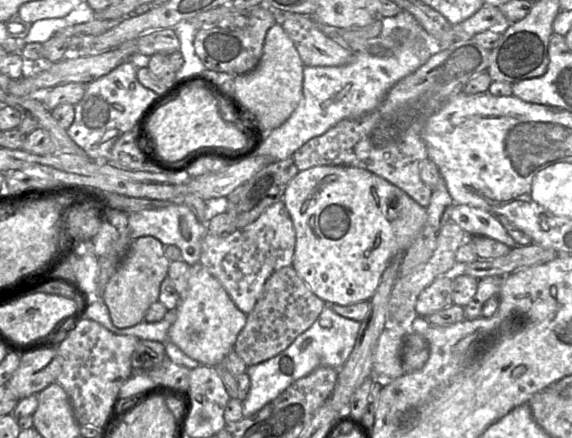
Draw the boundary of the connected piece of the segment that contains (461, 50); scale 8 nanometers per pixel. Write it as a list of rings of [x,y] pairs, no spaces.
[[[473,39],[454,42],[449,48],[433,54],[415,72],[397,82],[388,92],[382,103],[372,112],[359,118],[343,119],[325,134],[315,137],[298,149],[294,163],[300,171],[317,166],[346,166],[365,169],[384,178],[407,193],[419,205],[427,208],[433,191],[422,181],[422,163],[429,159],[423,138],[428,119],[438,112],[453,96],[461,93],[467,83],[482,72],[487,72],[491,50],[477,44]]]

